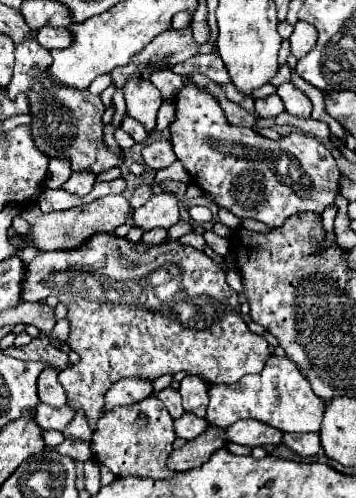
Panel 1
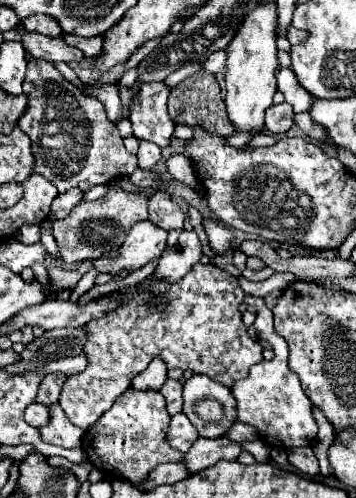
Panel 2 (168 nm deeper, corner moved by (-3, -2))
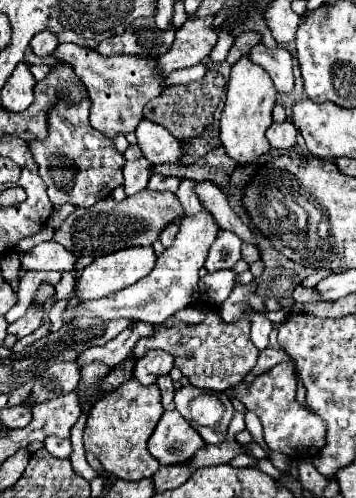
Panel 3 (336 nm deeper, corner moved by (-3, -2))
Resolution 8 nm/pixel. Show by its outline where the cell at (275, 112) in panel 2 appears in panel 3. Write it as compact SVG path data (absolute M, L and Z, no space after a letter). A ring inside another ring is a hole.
M285 121L279 125L273 123L271 129L267 131L267 139L275 149L291 149L295 145L295 137L297 137L297 129L291 121Z

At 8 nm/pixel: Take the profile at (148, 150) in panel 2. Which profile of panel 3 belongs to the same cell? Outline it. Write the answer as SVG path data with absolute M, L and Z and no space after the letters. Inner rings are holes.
M145 157L137 161L127 161L123 167L123 177L125 177L125 195L131 197L147 187L147 181L151 177L151 165Z

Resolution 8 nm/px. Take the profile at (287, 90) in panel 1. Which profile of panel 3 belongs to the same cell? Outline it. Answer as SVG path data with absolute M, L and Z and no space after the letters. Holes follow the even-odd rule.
M255 45L249 51L249 59L257 65L261 65L269 77L273 79L273 85L279 93L289 93L293 89L293 57L287 49L269 49L265 45Z

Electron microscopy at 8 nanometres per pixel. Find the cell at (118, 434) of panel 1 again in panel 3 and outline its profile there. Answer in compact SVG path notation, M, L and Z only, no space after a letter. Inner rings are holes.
M135 379L123 383L117 391L97 401L97 405L87 413L87 423L83 429L85 449L91 451L99 463L125 481L139 481L151 477L159 469L159 461L147 451L147 439L151 437L157 421L163 415L161 393L157 385L141 385Z

